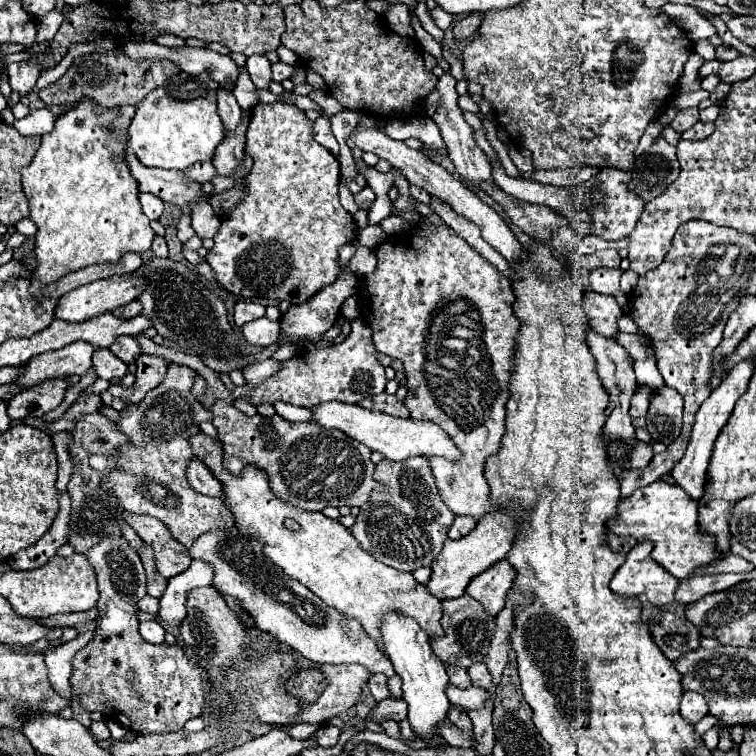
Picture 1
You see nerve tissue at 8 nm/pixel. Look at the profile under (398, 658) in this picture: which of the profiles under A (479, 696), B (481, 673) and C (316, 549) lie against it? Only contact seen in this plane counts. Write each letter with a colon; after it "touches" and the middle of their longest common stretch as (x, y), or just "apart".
A: touches (447, 695)
B: apart
C: touches (405, 616)

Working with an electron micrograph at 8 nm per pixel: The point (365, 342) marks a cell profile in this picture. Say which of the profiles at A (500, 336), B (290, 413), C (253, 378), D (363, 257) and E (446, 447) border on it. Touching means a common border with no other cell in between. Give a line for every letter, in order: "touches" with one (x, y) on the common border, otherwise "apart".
A: touches (371, 332)
B: touches (292, 404)
C: touches (266, 378)
D: apart
E: touches (335, 400)

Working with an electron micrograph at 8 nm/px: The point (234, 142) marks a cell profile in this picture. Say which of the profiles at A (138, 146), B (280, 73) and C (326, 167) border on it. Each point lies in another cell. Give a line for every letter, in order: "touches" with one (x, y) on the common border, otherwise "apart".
A: touches (217, 147)
B: apart
C: touches (245, 133)

